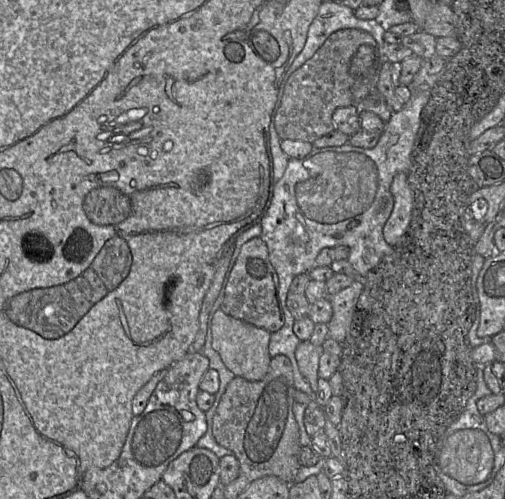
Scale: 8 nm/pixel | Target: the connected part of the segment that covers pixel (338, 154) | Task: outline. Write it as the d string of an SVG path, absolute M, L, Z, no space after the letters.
M431 90L413 92L410 100L403 107L393 112L385 123L377 144L373 148L355 147L350 143L341 146L315 148L305 158L290 158L281 179L276 182L273 199L264 215L260 238L266 243L269 259L279 278L278 301L284 314L284 325L277 332L271 333L269 355L287 356L291 362L294 387L310 396L314 396L309 382L301 374L295 352L300 340L293 331L295 318L287 307L287 296L294 278L302 273L309 273L315 267L315 260L324 248L347 246L348 261L357 272L357 277L363 280L386 256L393 254L394 247L389 245L383 236L383 228L393 210L394 198L390 187L393 178L398 173L408 173L411 167L411 154L416 135L421 124L421 113L428 103Z

